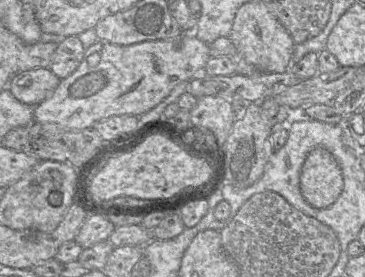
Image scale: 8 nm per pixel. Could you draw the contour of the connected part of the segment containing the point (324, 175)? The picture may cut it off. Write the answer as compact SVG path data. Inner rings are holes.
M317 147L306 157L300 173L300 190L314 208L330 207L343 190L343 176L334 156Z

